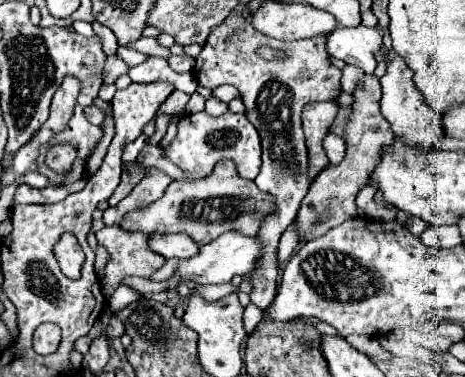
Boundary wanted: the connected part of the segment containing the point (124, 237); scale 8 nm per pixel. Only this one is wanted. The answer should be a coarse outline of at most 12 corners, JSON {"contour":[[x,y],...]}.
{"contour":[[103,227],[97,241],[111,253],[101,289],[111,297],[127,275],[151,277],[165,257],[149,233]]}

